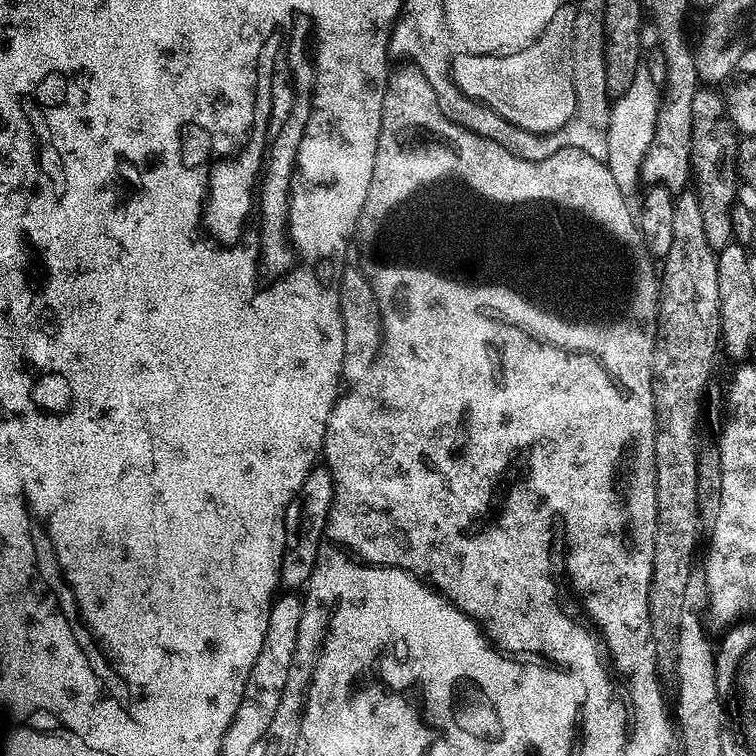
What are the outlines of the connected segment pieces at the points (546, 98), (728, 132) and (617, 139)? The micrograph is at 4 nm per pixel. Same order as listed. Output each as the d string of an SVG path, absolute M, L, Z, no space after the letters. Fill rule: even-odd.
M562 8L556 14L554 22L546 26L543 34L530 46L522 51L512 52L510 56L483 56L474 64L470 64L470 69L468 68L468 56L460 56L452 67L453 83L465 97L488 107L494 113L498 113L510 124L535 134L550 132L556 125L561 125L567 121L569 112L572 111L573 103L576 100L571 59L567 57L567 50L572 44L575 19L572 8Z
M712 86L697 87L692 111L692 167L694 191L702 206L702 223L706 238L710 238L712 248L717 250L733 241L731 210L738 203L736 182L738 183L737 156L741 137L732 119L728 117L725 97L716 93ZM696 184L696 185L695 185Z
M641 62L634 72L634 80L623 94L613 101L609 109L607 154L604 160L614 177L614 182L617 183L619 193L629 200L635 197L635 193L639 193L642 186L641 162L645 160L645 154L653 142L661 99L662 90L657 77L655 80L648 64Z

